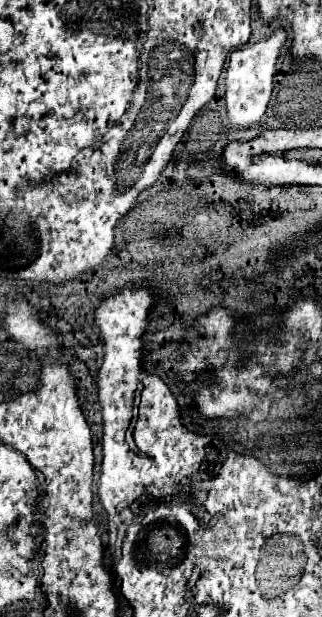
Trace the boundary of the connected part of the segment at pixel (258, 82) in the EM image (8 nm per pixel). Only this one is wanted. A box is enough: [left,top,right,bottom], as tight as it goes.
[226,28,286,128]

